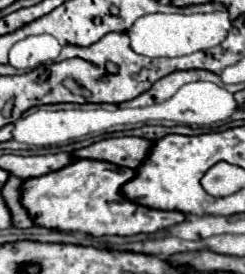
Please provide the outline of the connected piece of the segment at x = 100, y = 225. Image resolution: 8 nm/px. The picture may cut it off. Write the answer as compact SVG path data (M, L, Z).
M77 159L65 169L31 177L21 183L21 203L37 227L57 231L83 231L93 237L155 233L185 221L183 213L157 211L137 205L121 195L121 185L133 179L135 171L107 161Z

